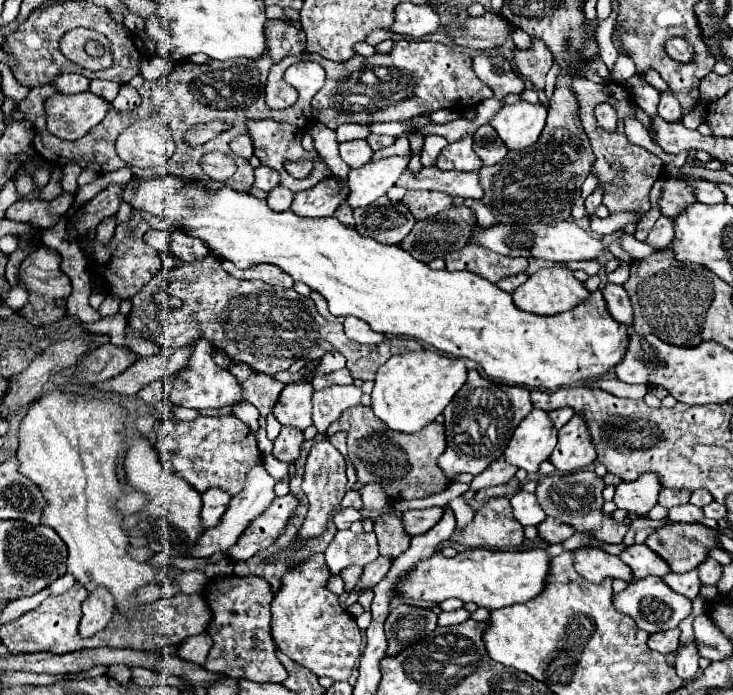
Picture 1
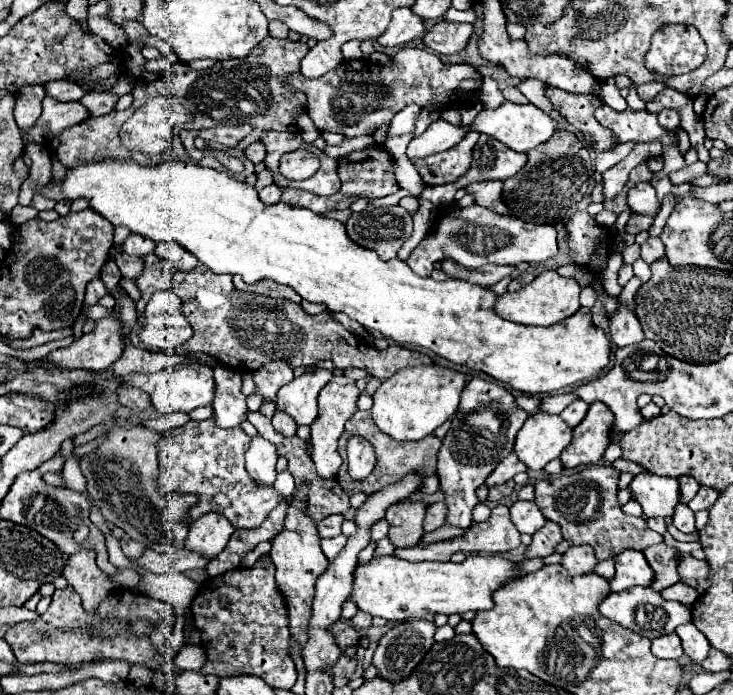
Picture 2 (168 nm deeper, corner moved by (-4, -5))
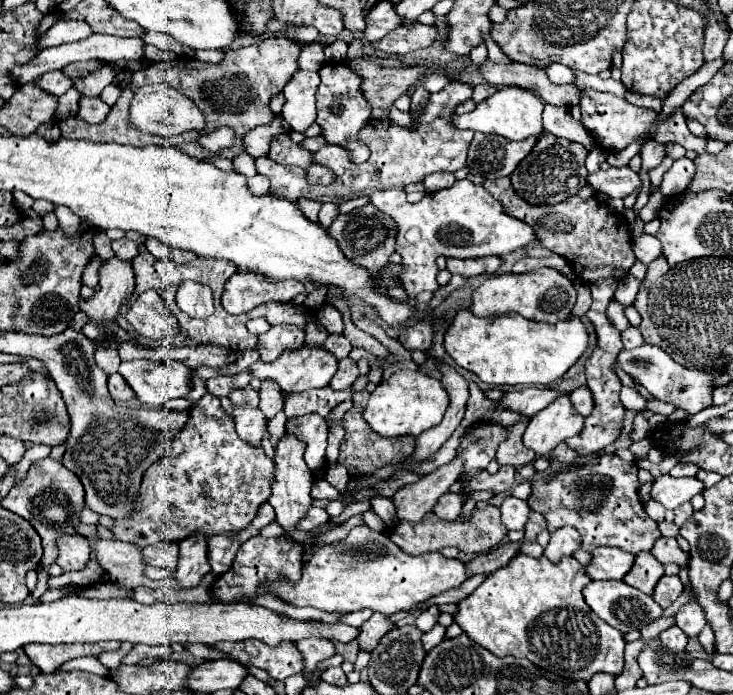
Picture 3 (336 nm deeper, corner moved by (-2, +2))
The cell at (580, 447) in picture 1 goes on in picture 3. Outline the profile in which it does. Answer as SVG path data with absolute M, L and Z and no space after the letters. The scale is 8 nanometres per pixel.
M607 277L607 279L599 279L595 283L591 283L591 293L593 293L593 305L591 309L587 311L587 317L593 321L595 325L595 331L599 335L599 341L597 341L597 347L593 351L593 355L587 359L585 363L585 375L587 375L587 387L591 389L593 393L593 401L595 401L595 407L591 411L589 417L585 417L585 427L579 435L575 437L569 437L565 443L579 455L579 457L585 457L585 455L593 455L593 453L599 453L601 449L605 449L609 443L613 443L621 431L621 425L623 425L623 415L625 415L625 407L621 405L619 401L619 391L621 391L621 381L613 369L615 365L615 359L619 355L619 351L623 349L623 343L621 343L621 333L617 331L617 327L609 321L607 317L607 305L609 301L613 299L615 291L617 291L617 285L619 285L619 279L615 277Z

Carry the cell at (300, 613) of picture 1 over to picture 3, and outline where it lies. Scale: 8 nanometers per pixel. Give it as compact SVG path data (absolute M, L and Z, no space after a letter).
M289 433L283 435L283 439L279 441L277 449L275 449L277 457L275 457L275 465L277 465L277 473L275 473L275 485L273 485L273 493L269 497L271 507L277 513L277 523L283 527L283 535L279 535L277 539L281 541L293 541L293 537L289 533L293 533L297 529L297 523L307 515L307 509L311 507L313 499L311 499L311 487L315 483L315 477L311 473L311 469L307 467L305 459L303 459L303 441L299 441L297 437L291 437Z

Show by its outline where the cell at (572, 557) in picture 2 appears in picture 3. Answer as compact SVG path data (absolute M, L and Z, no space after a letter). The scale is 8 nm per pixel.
M563 527L555 533L551 533L551 541L545 547L545 555L549 561L559 563L563 557L573 555L573 551L581 549L581 535L573 527Z

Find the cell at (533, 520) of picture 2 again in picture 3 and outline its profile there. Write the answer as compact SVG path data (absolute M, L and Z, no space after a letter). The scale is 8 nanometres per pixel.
M513 495L505 497L505 501L501 505L501 519L509 531L523 529L525 523L529 521L529 513L531 513L529 503L523 499L517 499Z

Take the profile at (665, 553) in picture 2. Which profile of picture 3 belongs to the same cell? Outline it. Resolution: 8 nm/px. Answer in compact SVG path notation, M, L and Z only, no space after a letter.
M643 551L643 553L637 553L635 565L623 581L631 587L639 587L639 591L643 591L643 593L653 593L657 581L663 575L665 575L663 565L651 555L651 551Z

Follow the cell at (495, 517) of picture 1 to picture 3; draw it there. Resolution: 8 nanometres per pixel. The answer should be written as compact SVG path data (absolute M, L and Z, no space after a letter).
M487 505L487 509L483 509L483 511L475 509L471 521L465 521L465 523L463 521L443 521L443 519L435 517L433 513L427 513L427 517L423 517L423 521L415 523L415 525L397 523L393 533L389 533L389 537L397 547L401 547L409 555L441 551L443 547L457 547L465 553L487 553L507 537L507 529L501 521L501 509L495 505Z

